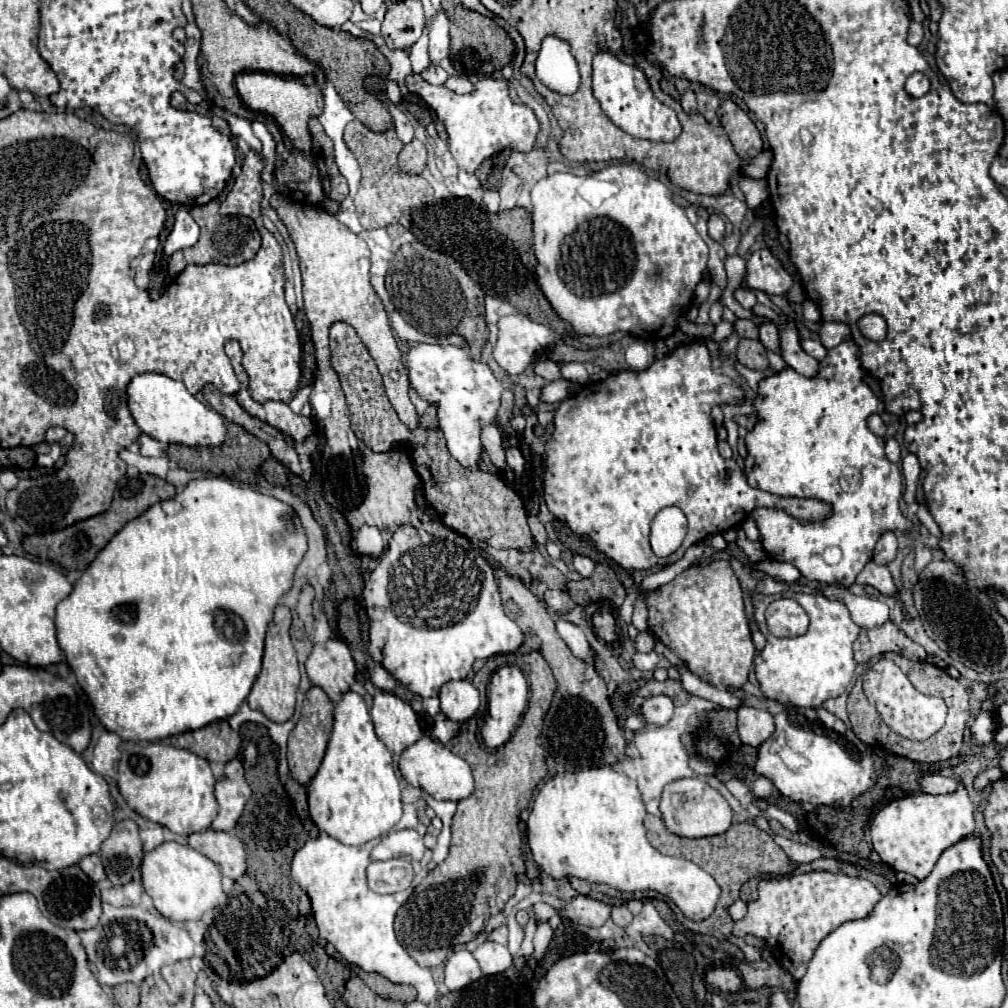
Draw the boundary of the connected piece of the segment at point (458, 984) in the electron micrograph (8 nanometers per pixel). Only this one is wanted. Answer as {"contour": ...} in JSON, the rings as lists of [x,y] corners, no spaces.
{"contour":[[[457,951],[447,959],[445,965],[445,985],[449,991],[461,991],[481,977],[479,965],[469,951]]]}

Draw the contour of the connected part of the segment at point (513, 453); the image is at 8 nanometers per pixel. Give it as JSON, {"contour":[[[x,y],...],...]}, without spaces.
{"contour":[[[507,449],[505,453],[507,453],[507,465],[509,465],[509,469],[513,469],[515,473],[523,473],[525,467],[527,467],[527,459],[521,453],[521,449]]]}

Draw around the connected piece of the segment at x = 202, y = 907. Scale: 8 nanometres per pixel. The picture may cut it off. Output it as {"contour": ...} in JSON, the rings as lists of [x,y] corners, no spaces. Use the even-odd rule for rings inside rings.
{"contour":[[[163,843],[153,851],[145,853],[141,873],[143,887],[153,899],[155,909],[171,921],[199,921],[205,911],[223,907],[227,903],[227,895],[221,887],[223,875],[219,867],[187,845]]]}

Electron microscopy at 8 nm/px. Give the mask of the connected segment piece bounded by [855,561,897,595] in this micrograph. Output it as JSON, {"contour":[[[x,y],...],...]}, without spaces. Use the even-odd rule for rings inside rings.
{"contour":[[[869,561],[863,567],[863,571],[857,575],[855,583],[857,585],[871,585],[871,587],[879,589],[885,595],[895,595],[897,593],[897,587],[893,585],[889,569],[885,565],[877,565],[875,561]]]}

